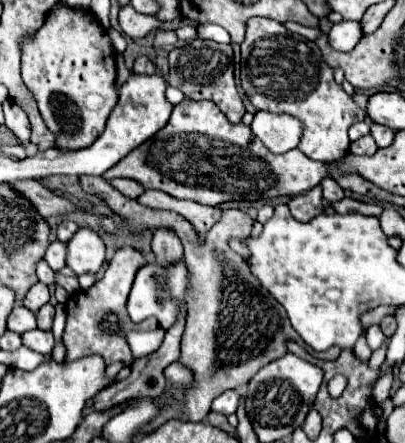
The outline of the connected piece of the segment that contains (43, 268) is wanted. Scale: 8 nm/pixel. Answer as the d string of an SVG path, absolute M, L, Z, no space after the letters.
M39 260L39 264L37 264L37 277L41 282L45 282L47 286L51 286L51 284L55 284L55 278L53 278L53 270L47 266L47 262L45 260Z

